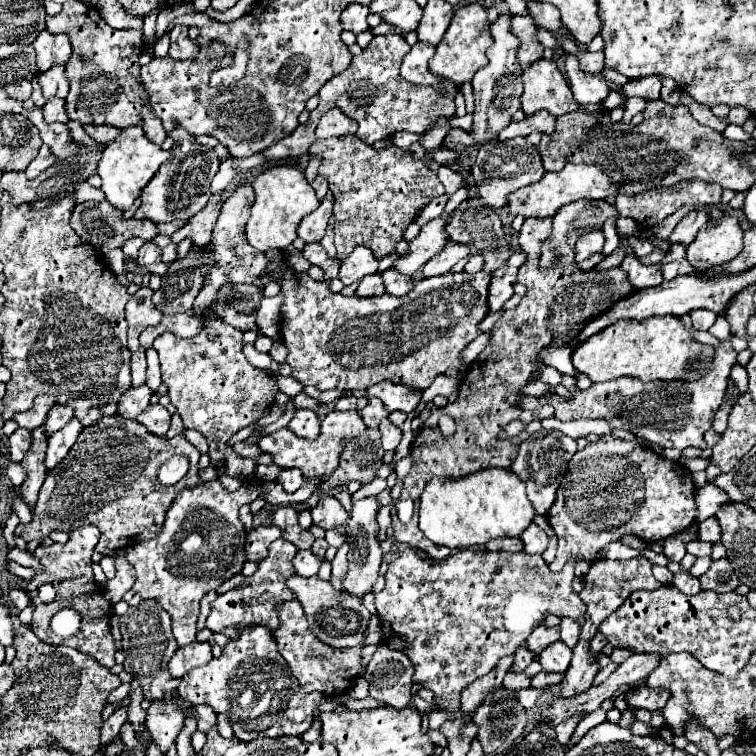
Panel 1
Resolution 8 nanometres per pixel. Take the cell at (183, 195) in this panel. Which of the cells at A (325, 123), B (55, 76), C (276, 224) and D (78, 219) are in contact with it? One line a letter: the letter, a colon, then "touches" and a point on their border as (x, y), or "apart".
A: apart
B: apart
C: apart
D: touches (146, 219)

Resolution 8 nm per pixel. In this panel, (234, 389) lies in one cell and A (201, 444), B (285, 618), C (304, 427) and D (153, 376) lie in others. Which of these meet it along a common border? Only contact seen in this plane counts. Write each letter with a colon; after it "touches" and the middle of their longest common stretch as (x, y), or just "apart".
A: touches (202, 435)
B: apart
C: apart
D: touches (159, 363)

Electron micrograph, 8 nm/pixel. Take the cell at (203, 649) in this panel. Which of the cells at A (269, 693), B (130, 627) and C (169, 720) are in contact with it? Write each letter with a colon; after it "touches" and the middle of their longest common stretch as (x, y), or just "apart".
A: touches (195, 668)
B: touches (168, 668)
C: apart

